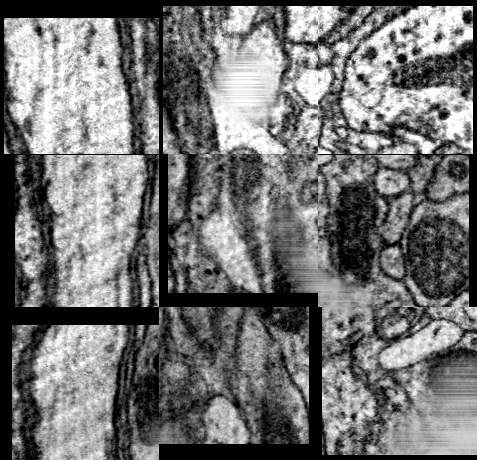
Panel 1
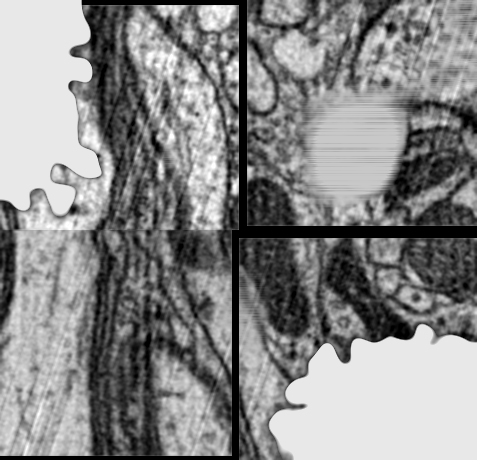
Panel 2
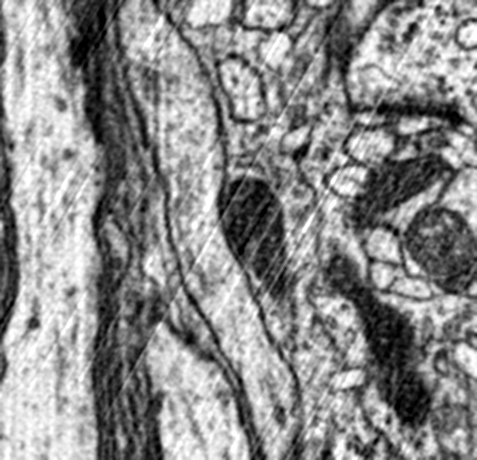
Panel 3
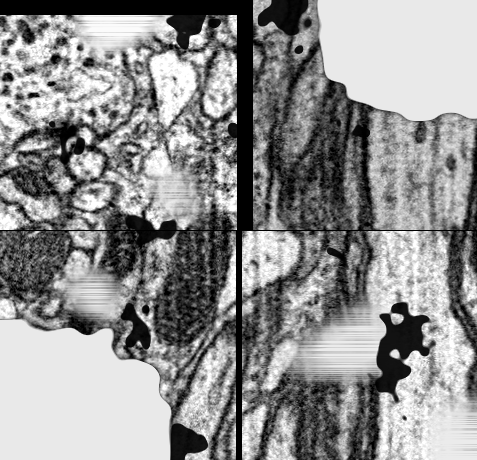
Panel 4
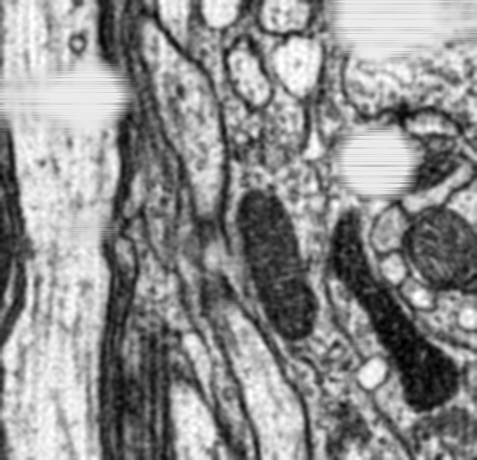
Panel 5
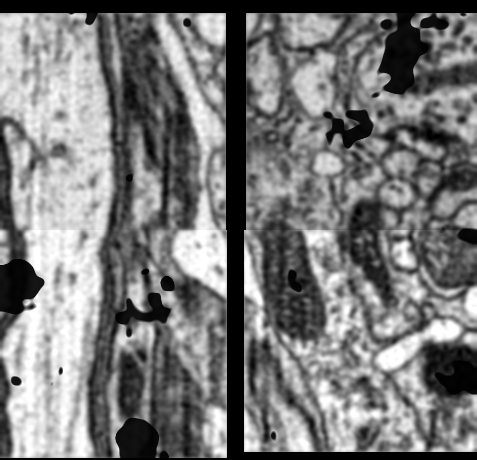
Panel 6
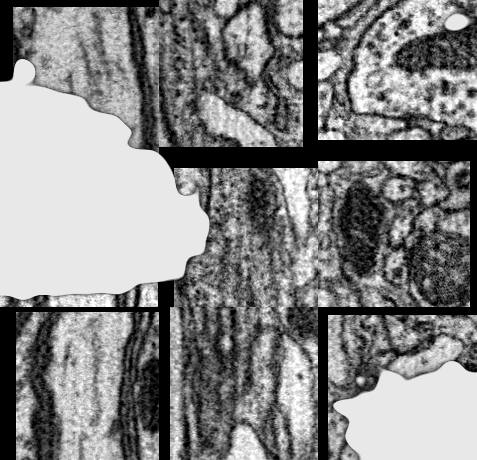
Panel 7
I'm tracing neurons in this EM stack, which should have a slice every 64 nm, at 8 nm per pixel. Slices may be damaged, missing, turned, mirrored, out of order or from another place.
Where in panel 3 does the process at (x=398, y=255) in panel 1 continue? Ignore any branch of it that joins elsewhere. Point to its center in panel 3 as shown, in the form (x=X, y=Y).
(x=382, y=274)

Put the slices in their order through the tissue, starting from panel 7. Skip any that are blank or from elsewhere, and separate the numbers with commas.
7, 1, 6, 4, 5, 2, 3

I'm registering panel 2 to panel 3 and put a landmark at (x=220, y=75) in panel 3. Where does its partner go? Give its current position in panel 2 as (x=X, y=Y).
(x=220, y=79)

